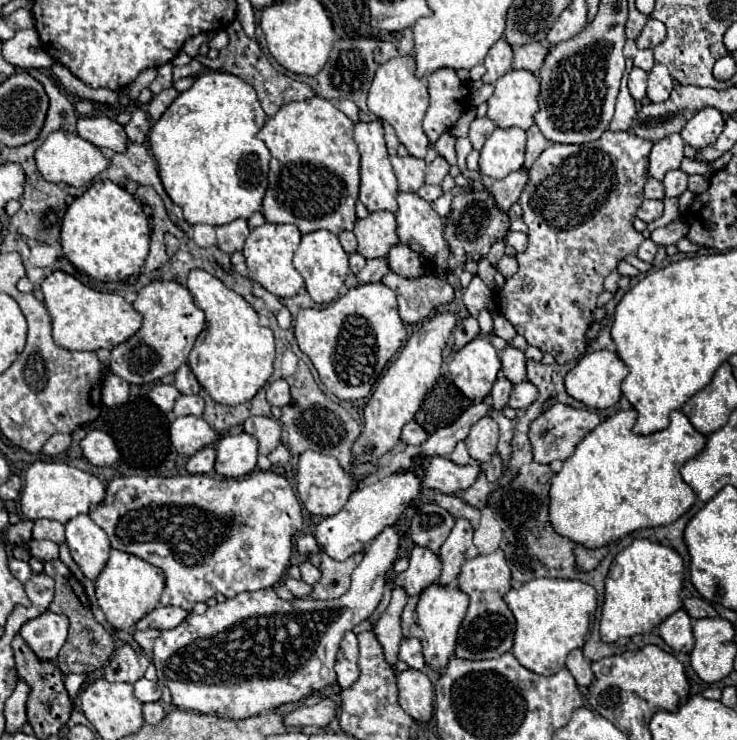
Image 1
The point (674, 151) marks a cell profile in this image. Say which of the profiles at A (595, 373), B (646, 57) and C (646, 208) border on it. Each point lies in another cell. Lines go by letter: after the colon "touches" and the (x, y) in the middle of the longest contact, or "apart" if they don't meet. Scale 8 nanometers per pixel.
A: apart
B: apart
C: apart

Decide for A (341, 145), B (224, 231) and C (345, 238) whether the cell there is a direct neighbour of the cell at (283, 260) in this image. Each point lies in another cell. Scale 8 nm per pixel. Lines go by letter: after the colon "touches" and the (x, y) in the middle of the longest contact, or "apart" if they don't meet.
A: touches (286, 223)
B: touches (245, 240)
C: apart

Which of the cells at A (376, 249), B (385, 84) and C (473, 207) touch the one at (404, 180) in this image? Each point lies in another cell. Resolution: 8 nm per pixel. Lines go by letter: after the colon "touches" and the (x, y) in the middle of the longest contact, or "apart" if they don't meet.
A: apart
B: touches (415, 156)
C: apart

